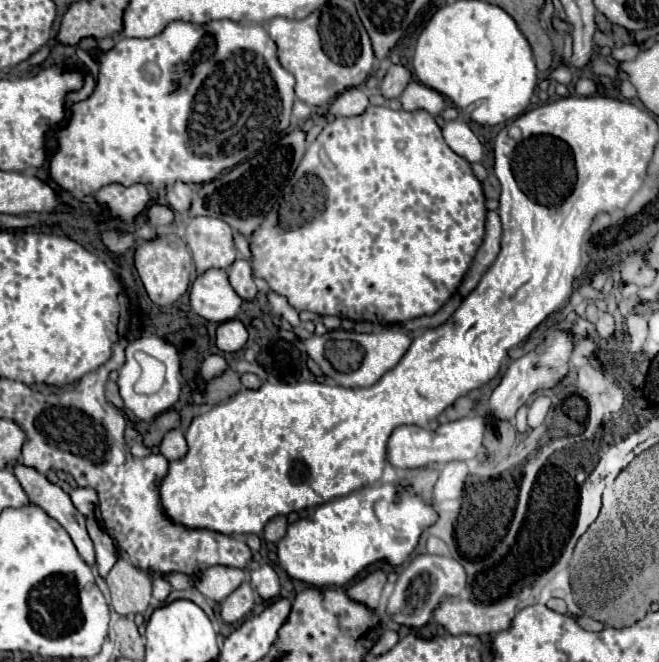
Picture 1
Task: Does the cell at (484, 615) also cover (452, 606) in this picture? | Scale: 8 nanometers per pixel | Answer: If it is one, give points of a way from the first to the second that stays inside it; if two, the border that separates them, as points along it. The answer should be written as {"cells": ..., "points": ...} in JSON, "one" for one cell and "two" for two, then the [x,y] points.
{"cells":"one","points":[[468,607]]}

